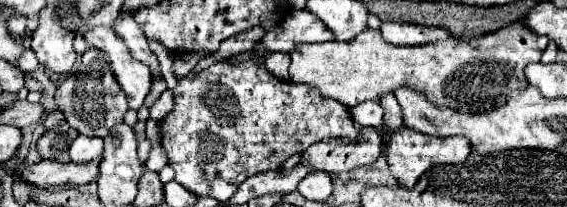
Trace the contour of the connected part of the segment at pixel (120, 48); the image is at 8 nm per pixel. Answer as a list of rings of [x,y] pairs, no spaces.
[[[95,27],[85,33],[85,39],[107,53],[113,75],[127,97],[129,109],[139,109],[151,91],[151,71],[141,61],[133,59],[123,39],[117,37],[115,27]]]

